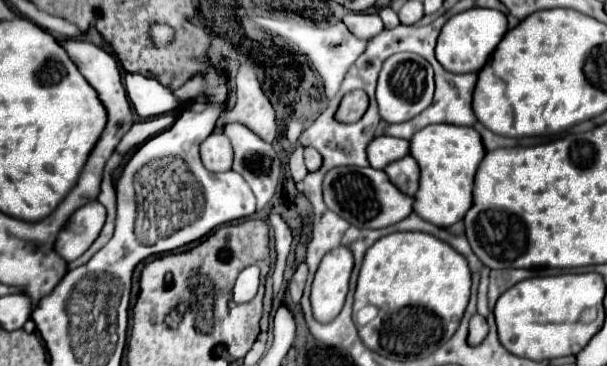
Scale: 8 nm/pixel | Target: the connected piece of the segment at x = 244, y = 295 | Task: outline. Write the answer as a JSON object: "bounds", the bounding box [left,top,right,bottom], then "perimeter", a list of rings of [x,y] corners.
{"bounds":[233,265,259,303],"perimeter":[[[249,265],[245,267],[233,287],[233,301],[235,303],[247,303],[259,287],[259,267],[257,265]]]}

